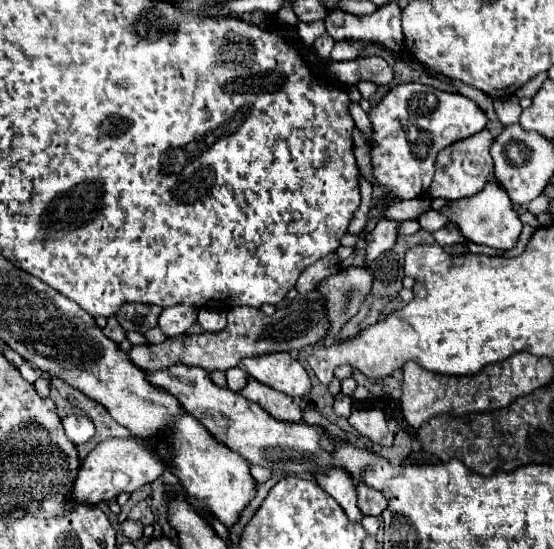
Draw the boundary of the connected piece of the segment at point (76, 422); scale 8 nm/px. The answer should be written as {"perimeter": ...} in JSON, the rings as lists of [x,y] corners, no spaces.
{"perimeter":[[[67,416],[67,418],[63,418],[63,426],[65,426],[67,438],[75,446],[91,440],[91,436],[95,434],[95,426],[87,416]]]}

